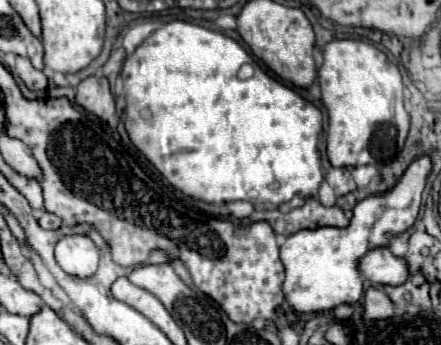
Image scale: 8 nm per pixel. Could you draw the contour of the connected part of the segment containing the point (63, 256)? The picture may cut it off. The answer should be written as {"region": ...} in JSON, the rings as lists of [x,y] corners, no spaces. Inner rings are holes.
{"region":[[[68,236],[56,244],[56,262],[66,273],[87,278],[97,270],[98,248],[88,236]]]}

